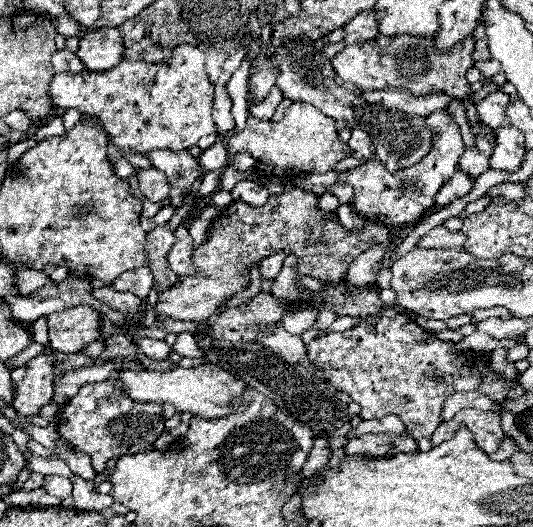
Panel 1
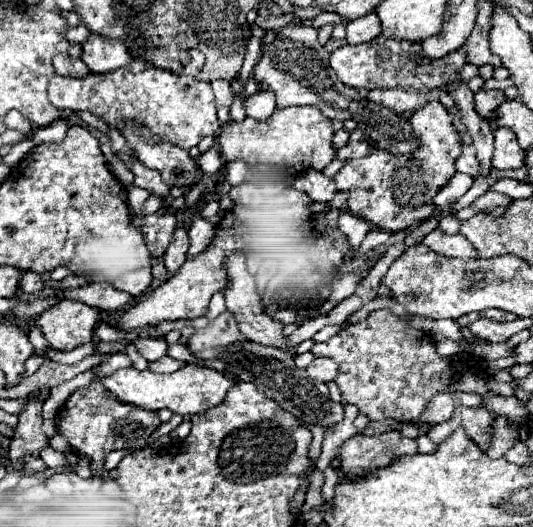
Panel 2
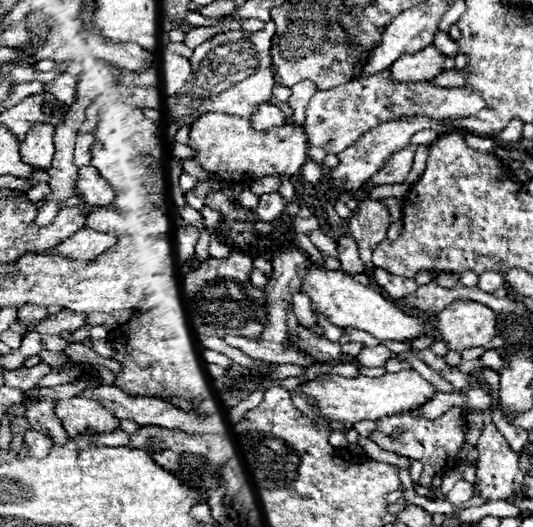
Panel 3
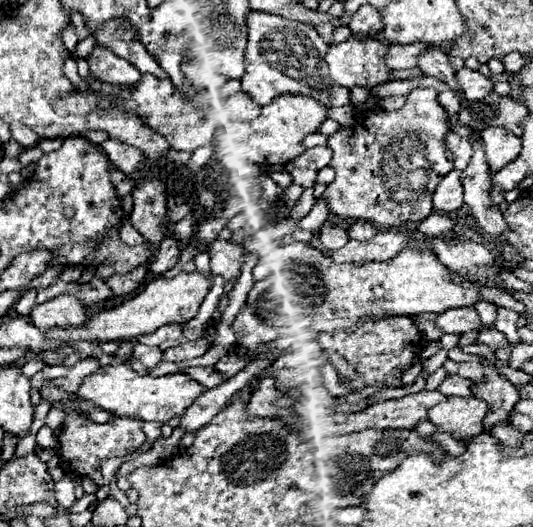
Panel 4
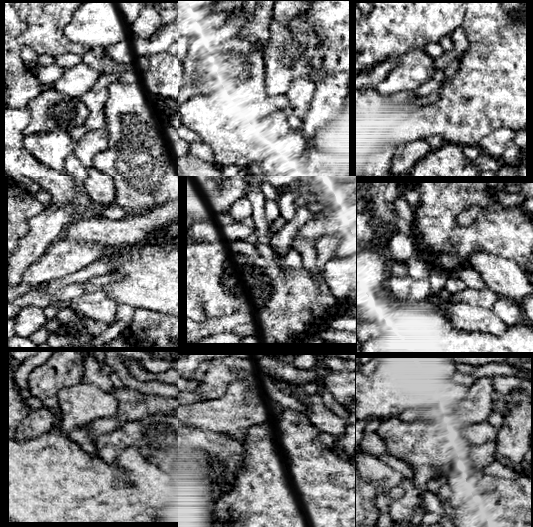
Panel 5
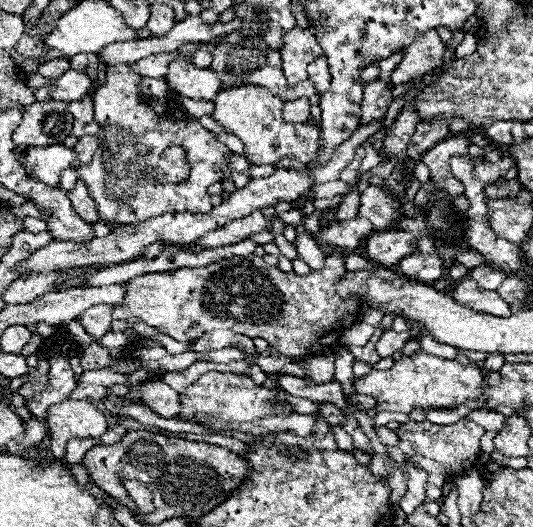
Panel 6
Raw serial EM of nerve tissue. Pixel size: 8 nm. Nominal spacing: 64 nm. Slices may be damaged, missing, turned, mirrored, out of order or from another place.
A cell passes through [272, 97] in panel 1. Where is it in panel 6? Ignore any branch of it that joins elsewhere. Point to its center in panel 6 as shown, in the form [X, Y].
[298, 111]

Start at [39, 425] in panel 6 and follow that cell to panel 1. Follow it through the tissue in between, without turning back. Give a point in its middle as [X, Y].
[530, 465]

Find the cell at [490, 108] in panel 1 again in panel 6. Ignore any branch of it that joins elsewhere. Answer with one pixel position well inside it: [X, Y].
[71, 86]

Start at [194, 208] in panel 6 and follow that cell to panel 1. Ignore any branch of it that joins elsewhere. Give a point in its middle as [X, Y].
[395, 200]

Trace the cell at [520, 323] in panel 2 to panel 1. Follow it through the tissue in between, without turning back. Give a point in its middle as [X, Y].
[500, 329]

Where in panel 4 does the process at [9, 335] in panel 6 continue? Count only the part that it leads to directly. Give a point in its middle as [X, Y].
[507, 323]

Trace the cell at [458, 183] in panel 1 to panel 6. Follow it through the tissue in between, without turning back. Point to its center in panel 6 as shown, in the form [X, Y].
[83, 206]

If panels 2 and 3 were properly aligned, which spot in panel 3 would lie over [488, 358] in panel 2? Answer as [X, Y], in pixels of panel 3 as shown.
[50, 352]

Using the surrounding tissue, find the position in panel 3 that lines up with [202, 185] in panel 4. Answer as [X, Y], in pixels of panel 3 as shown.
[319, 186]

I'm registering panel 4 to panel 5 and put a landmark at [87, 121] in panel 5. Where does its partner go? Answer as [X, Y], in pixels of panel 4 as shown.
[457, 124]

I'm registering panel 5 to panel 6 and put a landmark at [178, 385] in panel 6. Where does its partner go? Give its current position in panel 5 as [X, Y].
[185, 377]

